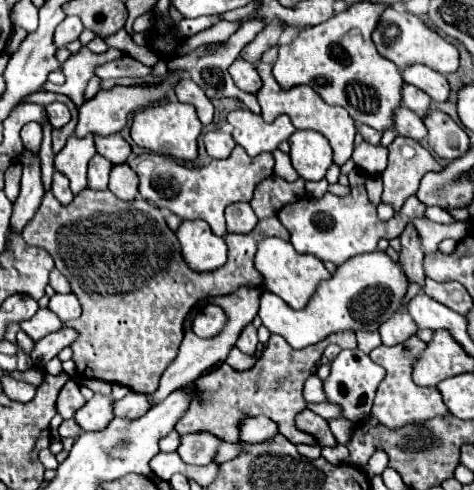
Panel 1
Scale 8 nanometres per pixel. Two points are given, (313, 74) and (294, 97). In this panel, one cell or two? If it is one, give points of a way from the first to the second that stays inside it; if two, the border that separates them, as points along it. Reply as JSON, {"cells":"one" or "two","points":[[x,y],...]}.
{"cells":"two","points":[[273,64],[274,78],[282,88],[288,89],[299,85],[311,86],[328,104],[346,108],[356,124]]}

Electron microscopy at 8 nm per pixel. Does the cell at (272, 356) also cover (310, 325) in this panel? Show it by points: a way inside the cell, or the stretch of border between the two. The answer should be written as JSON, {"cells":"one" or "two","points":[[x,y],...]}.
{"cells":"two","points":[[271,334],[279,334],[282,338],[286,339],[286,342],[292,348],[302,349],[325,340],[330,334],[347,331],[355,333]]}

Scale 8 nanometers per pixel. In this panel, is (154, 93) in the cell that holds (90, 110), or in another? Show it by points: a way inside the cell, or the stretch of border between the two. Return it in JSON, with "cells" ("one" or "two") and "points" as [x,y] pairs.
{"cells":"one","points":[[122,99]]}

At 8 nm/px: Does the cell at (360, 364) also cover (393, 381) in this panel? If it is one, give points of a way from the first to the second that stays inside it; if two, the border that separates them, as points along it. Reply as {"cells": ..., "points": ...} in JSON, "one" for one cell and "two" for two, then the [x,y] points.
{"cells":"two","points":[[369,417],[375,393],[386,375],[385,368],[376,364],[370,358],[370,355]]}

